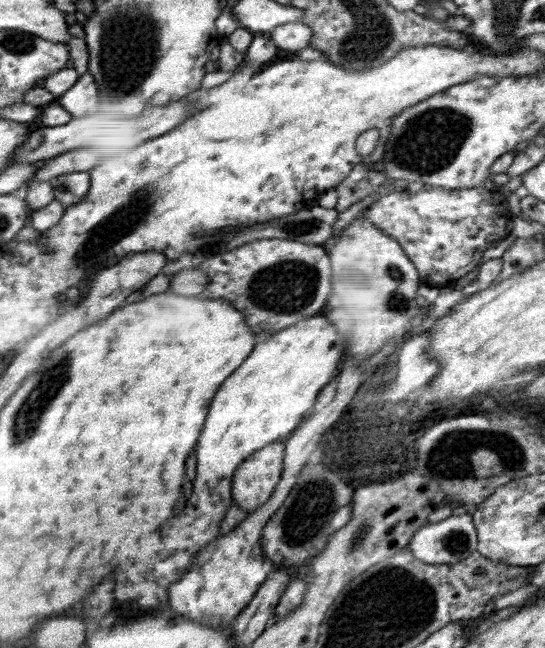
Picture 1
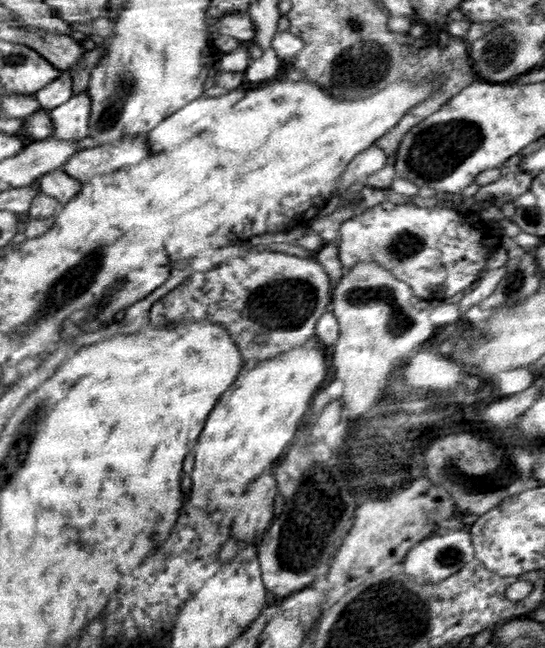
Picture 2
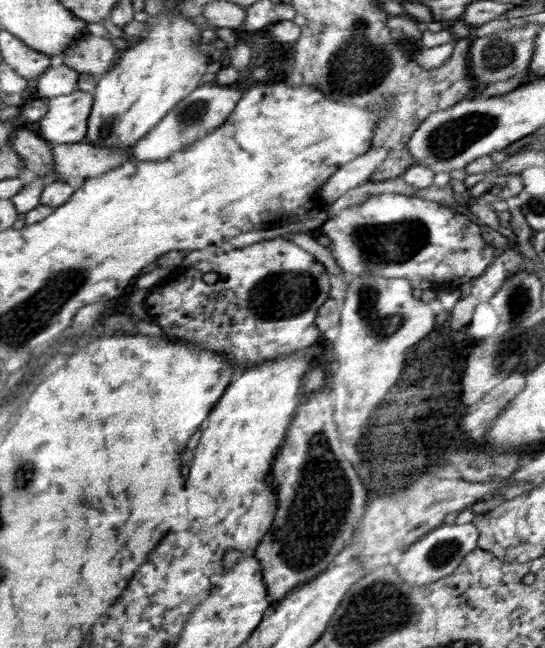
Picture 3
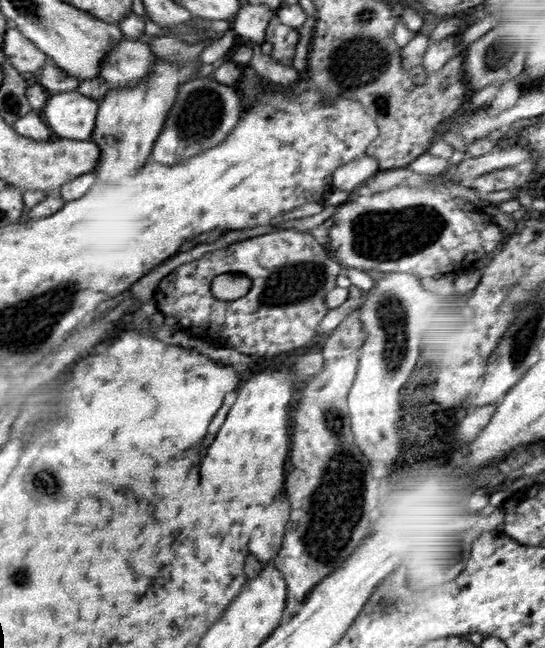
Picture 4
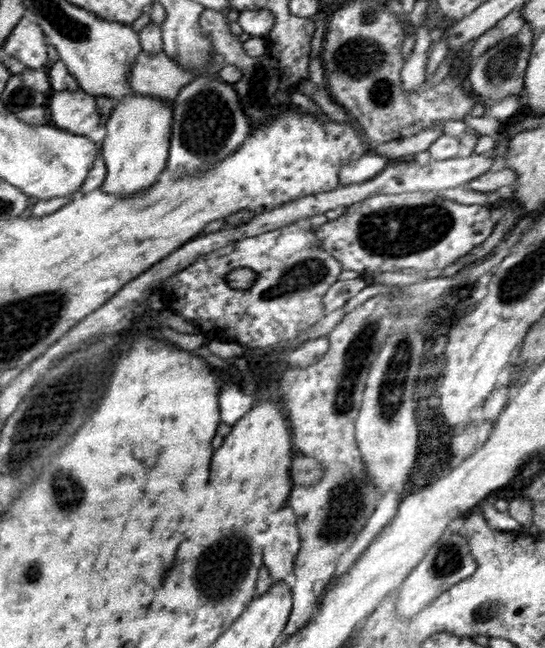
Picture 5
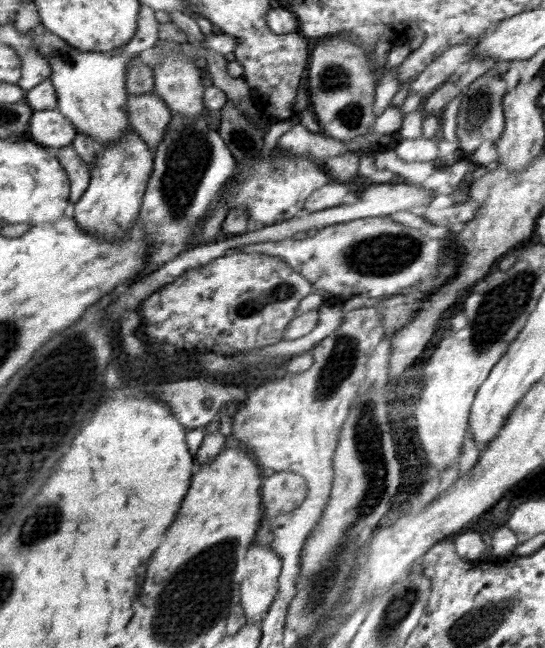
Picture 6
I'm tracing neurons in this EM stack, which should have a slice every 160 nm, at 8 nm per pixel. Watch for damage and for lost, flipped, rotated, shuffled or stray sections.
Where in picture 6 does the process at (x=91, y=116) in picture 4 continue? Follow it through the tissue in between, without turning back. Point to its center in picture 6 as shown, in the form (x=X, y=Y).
(x=50, y=128)

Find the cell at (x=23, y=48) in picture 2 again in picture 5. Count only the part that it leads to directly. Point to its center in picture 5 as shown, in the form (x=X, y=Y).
(x=28, y=44)

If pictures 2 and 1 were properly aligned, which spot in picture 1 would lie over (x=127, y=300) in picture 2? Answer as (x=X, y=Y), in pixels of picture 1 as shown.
(x=130, y=288)

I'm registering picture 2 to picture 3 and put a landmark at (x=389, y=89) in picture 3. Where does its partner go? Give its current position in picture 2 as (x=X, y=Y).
(x=385, y=100)

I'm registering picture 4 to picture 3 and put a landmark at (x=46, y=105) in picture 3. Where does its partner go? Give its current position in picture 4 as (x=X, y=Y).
(x=55, y=97)

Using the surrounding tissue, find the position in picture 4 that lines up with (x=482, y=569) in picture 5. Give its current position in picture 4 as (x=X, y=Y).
(x=473, y=576)

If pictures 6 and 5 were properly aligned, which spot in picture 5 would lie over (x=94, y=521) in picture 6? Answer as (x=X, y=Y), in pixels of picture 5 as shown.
(x=120, y=505)

